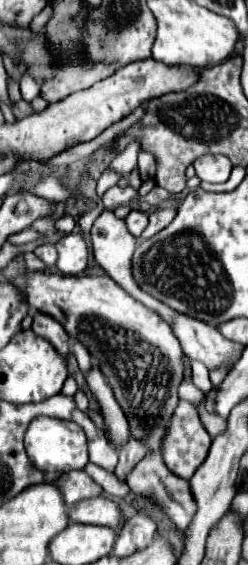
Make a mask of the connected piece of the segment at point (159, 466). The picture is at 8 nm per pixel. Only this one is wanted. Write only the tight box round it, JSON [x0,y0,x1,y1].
[127,455,197,533]

